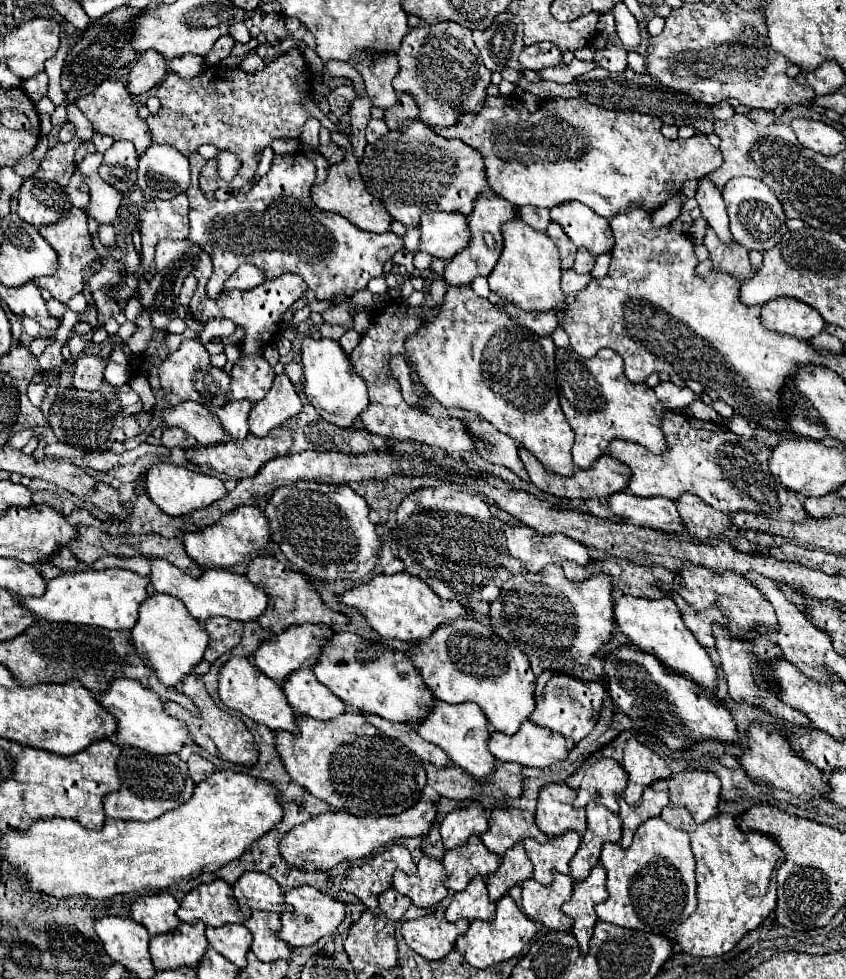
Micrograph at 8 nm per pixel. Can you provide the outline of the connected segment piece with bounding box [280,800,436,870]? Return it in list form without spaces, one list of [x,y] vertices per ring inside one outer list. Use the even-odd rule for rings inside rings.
[[[420,800],[408,812],[398,816],[380,816],[380,818],[356,818],[348,812],[326,812],[320,814],[294,830],[290,830],[280,840],[280,854],[292,868],[306,870],[330,870],[338,862],[364,858],[374,850],[396,842],[400,836],[422,836],[430,830],[430,824],[436,816],[436,806],[430,800]]]

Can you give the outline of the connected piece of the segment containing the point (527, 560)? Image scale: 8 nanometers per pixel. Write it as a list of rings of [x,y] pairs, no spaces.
[[[504,524],[504,534],[508,552],[518,558],[528,572],[540,572],[546,564],[552,562],[560,564],[564,560],[572,560],[580,566],[586,566],[592,560],[580,542],[564,534],[544,536],[534,528],[510,524]]]

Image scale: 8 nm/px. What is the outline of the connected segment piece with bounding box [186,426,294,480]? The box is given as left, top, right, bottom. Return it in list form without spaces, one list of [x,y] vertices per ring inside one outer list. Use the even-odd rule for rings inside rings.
[[[278,426],[278,428],[270,430],[268,436],[248,434],[244,440],[230,440],[230,442],[224,442],[224,444],[190,448],[190,450],[186,450],[186,458],[192,460],[194,464],[200,464],[200,466],[212,466],[218,472],[228,474],[234,480],[242,480],[242,478],[254,476],[268,460],[272,460],[276,456],[286,456],[290,446],[292,446],[292,442],[294,442],[292,432],[288,428],[284,428],[284,426]]]

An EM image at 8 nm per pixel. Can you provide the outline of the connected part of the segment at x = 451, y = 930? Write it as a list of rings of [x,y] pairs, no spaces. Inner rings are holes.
[[[432,914],[402,922],[400,932],[406,944],[426,960],[444,958],[462,934],[458,922],[448,922],[446,918],[436,918]]]

